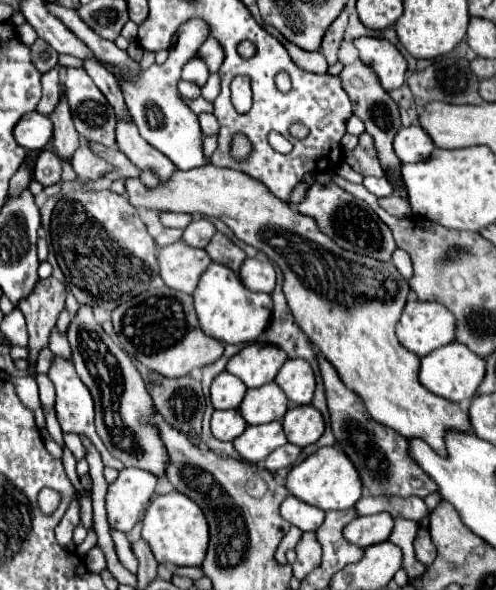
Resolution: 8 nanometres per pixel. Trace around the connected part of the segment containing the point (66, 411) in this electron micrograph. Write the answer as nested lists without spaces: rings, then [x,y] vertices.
[[[56,357],[48,377],[56,385],[56,417],[58,417],[58,423],[62,427],[62,431],[64,433],[76,433],[76,435],[86,435],[92,441],[92,445],[98,449],[98,453],[100,453],[106,467],[122,469],[124,465],[106,451],[100,437],[96,435],[96,429],[94,429],[94,403],[92,403],[92,397],[90,397],[90,391],[86,389],[86,385],[78,379],[78,375],[74,371],[74,365],[70,361],[64,361],[62,357]]]

